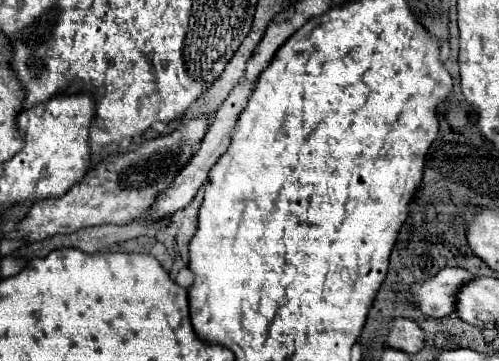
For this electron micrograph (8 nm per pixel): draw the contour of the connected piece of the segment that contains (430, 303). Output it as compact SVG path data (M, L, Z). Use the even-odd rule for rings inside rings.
M445 267L435 277L413 285L411 295L425 315L441 319L455 311L457 291L471 279L475 279L475 275L463 267Z

